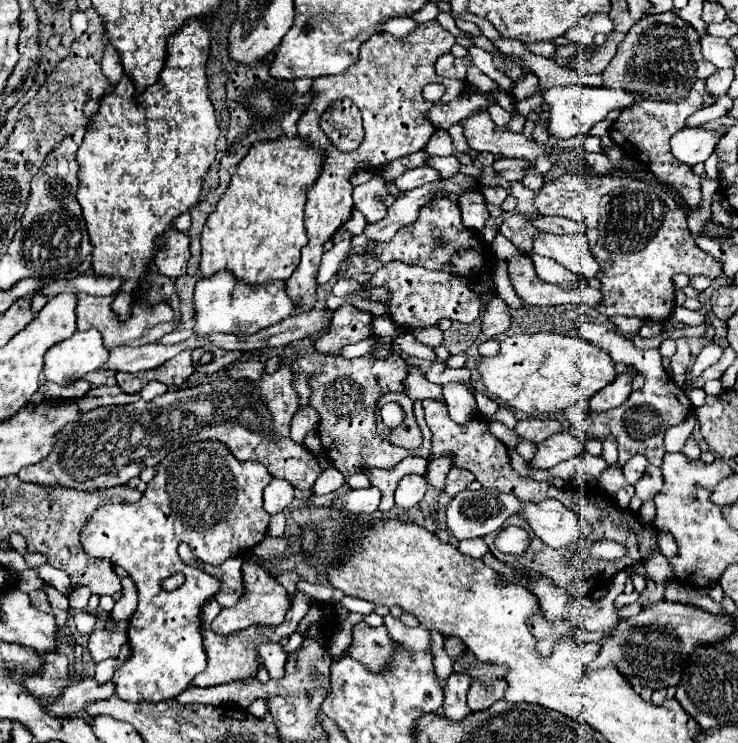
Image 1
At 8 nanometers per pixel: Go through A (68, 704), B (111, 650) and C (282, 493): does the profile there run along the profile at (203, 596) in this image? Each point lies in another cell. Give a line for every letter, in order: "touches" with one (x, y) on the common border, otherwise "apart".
A: touches (114, 685)
B: touches (127, 632)
C: touches (262, 498)

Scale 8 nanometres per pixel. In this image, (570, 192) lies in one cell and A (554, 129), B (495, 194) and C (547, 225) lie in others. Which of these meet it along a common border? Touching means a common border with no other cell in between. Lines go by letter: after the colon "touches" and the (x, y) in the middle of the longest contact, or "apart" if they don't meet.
A: apart
B: apart
C: touches (565, 217)

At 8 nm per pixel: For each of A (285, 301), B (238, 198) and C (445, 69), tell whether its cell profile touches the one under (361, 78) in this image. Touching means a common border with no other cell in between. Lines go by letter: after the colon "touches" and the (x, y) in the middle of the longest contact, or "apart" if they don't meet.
A: touches (291, 296)
B: touches (306, 201)
C: touches (442, 75)

